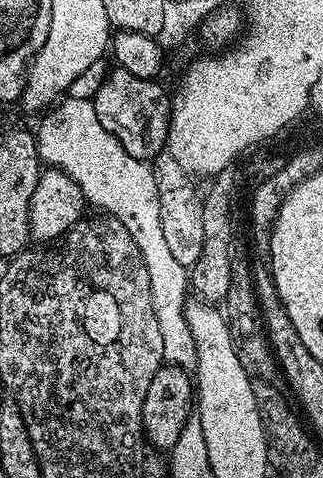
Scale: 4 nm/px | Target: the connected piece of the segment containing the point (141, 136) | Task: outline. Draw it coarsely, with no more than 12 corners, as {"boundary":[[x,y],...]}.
{"boundary":[[115,68],[93,99],[129,152],[164,153],[172,99],[158,81]]}

